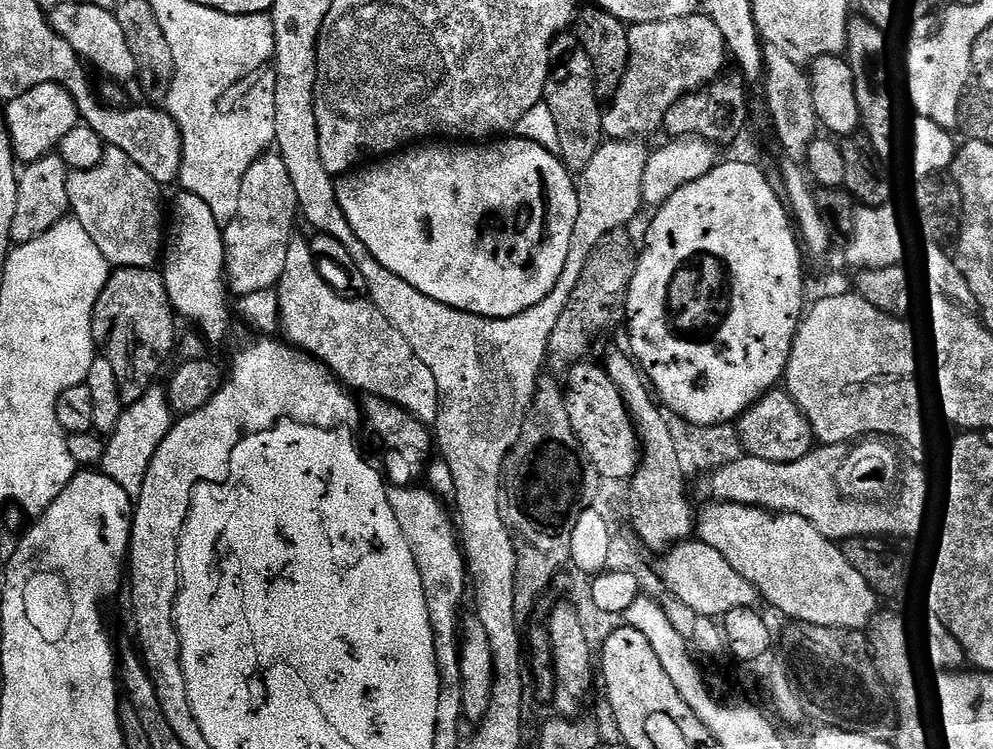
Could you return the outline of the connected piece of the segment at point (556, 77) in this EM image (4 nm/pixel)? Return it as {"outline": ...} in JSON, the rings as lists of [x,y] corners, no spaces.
{"outline":[[[561,34],[554,41],[555,47],[560,47],[548,73],[544,76],[541,86],[542,103],[554,116],[554,127],[558,130],[559,157],[564,167],[573,174],[583,172],[584,167],[594,158],[594,154],[602,143],[602,129],[600,127],[600,112],[596,110],[596,96],[592,93],[592,80],[588,77],[590,65],[583,47],[577,46],[575,35]]]}

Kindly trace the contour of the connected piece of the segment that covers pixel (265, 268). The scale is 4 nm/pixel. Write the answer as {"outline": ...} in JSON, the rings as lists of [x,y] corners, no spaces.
{"outline":[[[278,154],[260,156],[246,170],[240,187],[240,197],[234,218],[223,225],[224,233],[224,270],[226,288],[233,297],[249,296],[258,290],[276,288],[282,278],[282,270],[286,270],[286,250],[290,250],[290,242],[294,235],[296,220],[298,221],[298,205],[294,186],[290,182],[290,174],[286,174],[286,162]]]}

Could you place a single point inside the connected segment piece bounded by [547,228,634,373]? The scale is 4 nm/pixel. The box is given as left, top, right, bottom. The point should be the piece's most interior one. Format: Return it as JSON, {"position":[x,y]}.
{"position":[594,307]}

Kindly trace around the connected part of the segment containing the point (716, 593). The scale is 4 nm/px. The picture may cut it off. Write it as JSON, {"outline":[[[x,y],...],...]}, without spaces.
{"outline":[[[689,538],[672,545],[659,557],[660,580],[663,591],[669,592],[678,602],[684,602],[698,614],[719,618],[735,608],[750,608],[757,603],[758,593],[751,588],[728,562],[698,538]]]}

